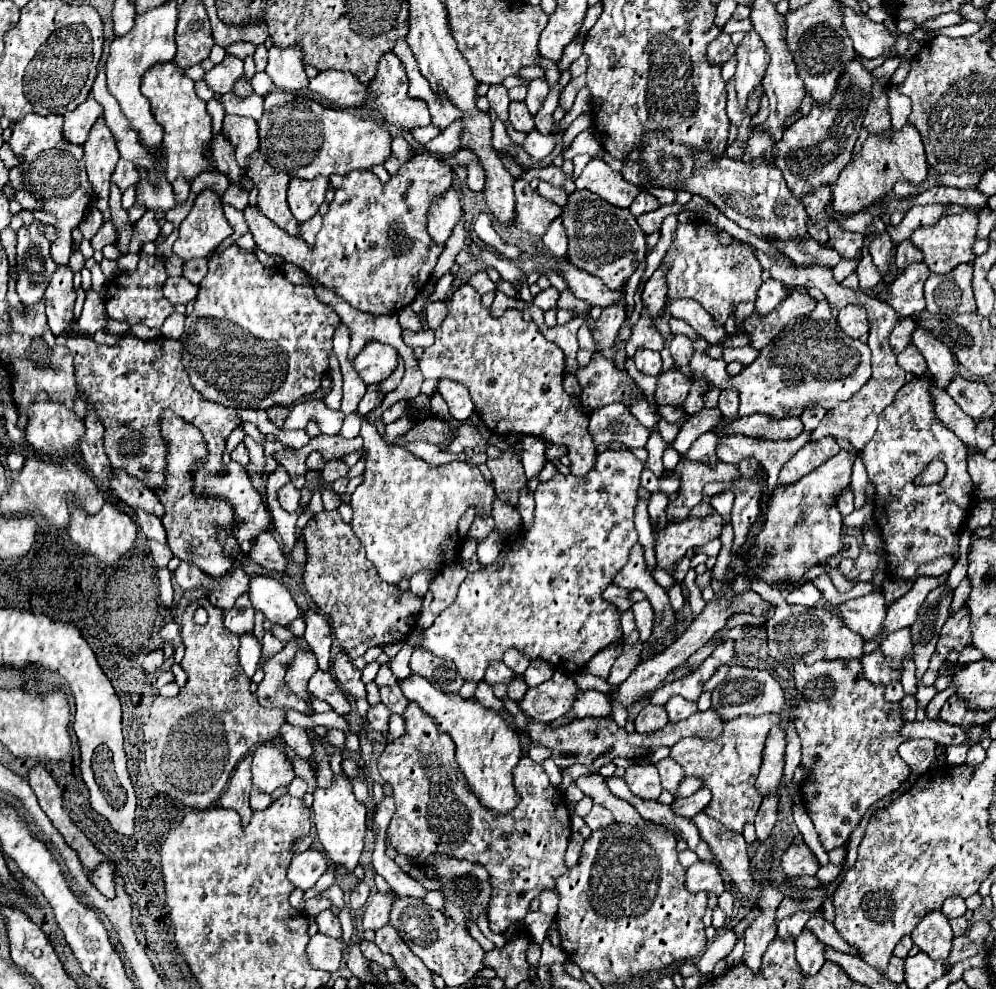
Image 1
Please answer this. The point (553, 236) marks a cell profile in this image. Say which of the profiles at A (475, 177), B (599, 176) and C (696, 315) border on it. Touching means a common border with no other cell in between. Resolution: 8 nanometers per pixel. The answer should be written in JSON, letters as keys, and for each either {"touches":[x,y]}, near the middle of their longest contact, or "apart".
{"A":"apart","B":"apart","C":"apart"}

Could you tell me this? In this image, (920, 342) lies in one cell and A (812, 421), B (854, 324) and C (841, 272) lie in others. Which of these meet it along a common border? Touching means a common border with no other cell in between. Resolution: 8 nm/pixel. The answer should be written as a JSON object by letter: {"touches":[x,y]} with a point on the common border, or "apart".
{"A":"apart","B":"apart","C":"apart"}

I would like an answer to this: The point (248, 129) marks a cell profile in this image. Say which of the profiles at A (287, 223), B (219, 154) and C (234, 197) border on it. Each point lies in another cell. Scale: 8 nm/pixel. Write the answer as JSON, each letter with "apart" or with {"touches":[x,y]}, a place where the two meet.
{"A":{"touches":[249,157]},"B":{"touches":[233,149]},"C":"apart"}

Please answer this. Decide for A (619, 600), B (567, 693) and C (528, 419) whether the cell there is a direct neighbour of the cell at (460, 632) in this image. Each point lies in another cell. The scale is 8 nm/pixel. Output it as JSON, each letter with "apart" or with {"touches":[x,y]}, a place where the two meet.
{"A":{"touches":[606,599]},"B":{"touches":[564,671]},"C":{"touches":[588,471]}}

